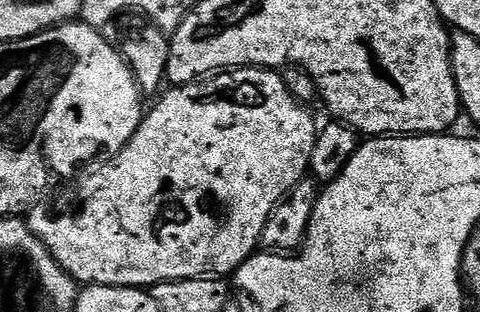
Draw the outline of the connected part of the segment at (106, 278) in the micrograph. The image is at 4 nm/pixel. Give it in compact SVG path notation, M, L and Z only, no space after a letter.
M241 67L232 70L230 73L219 73L214 77L208 78L206 81L196 81L186 85L175 85L170 89L164 90L158 96L159 104L155 108L148 110L144 114L143 122L140 123L137 133L133 133L133 137L125 145L125 149L121 149L119 155L114 156L107 164L104 165L100 171L95 171L83 184L79 187L79 200L75 203L75 208L72 211L67 211L64 215L59 215L59 211L51 203L43 203L43 201L36 202L35 206L31 208L29 214L26 216L26 221L29 229L38 237L44 245L47 246L53 258L55 258L61 265L61 269L68 271L72 277L75 278L76 283L80 285L94 285L96 287L142 287L144 289L153 288L161 283L170 283L174 280L198 279L200 277L227 277L236 271L246 259L250 259L252 255L256 254L257 248L260 246L259 238L265 229L265 221L269 221L269 217L273 213L273 209L277 204L285 198L287 194L293 189L293 185L300 183L308 174L311 165L311 154L313 153L313 145L315 144L315 137L317 134L317 122L310 115L308 108L297 102L289 93L287 82L284 81L282 74L275 69L264 69L262 67Z

